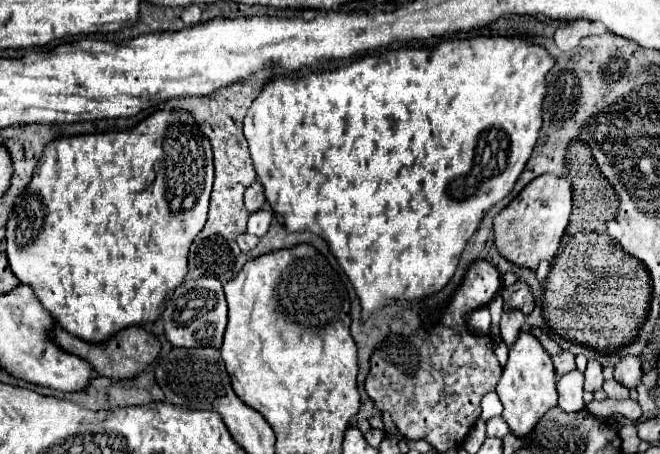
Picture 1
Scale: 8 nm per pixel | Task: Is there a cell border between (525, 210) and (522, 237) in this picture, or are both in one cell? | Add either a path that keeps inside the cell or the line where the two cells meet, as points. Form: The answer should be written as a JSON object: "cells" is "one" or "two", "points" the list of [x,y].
{"cells":"one","points":[[528,224]]}

